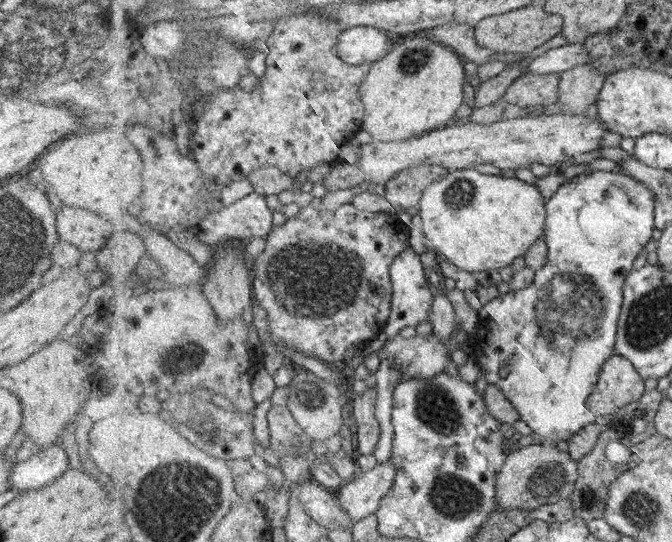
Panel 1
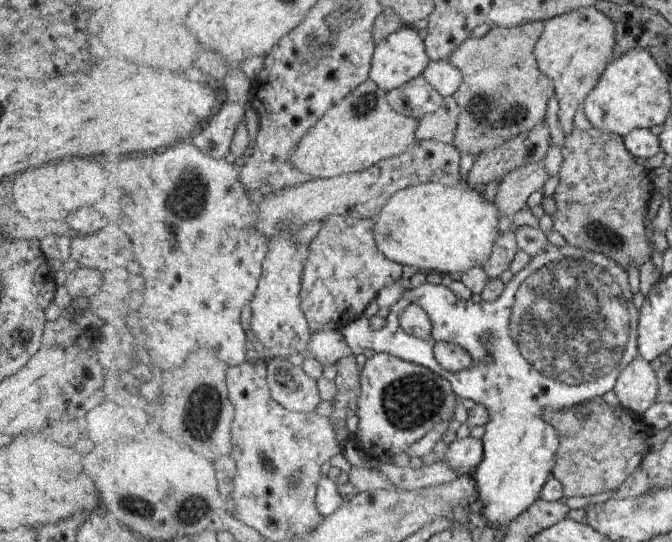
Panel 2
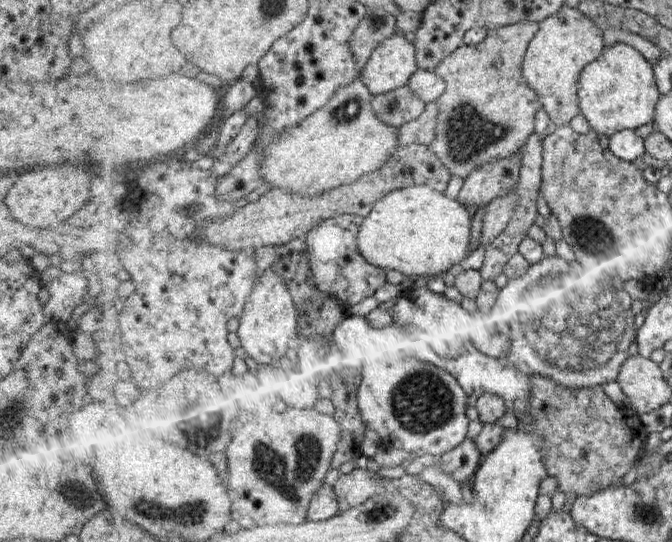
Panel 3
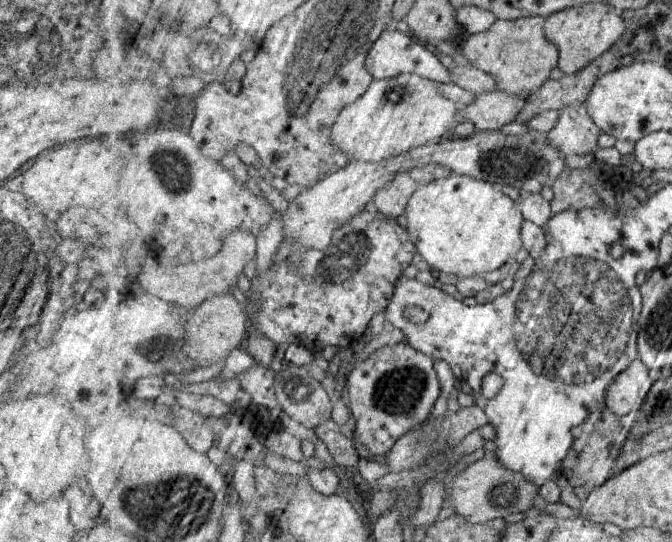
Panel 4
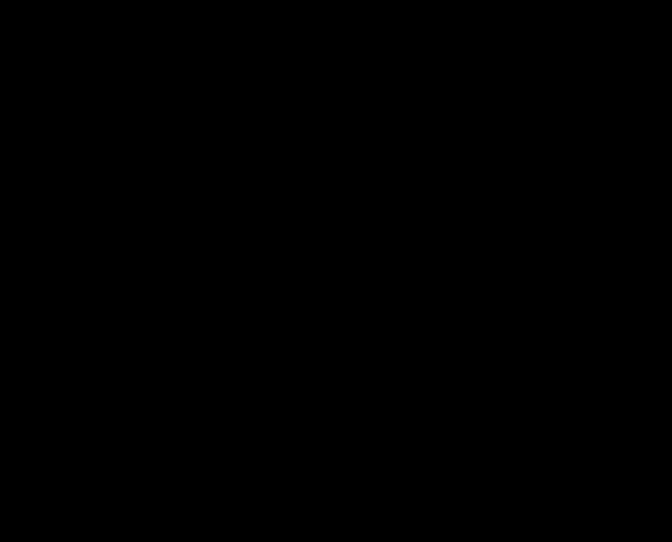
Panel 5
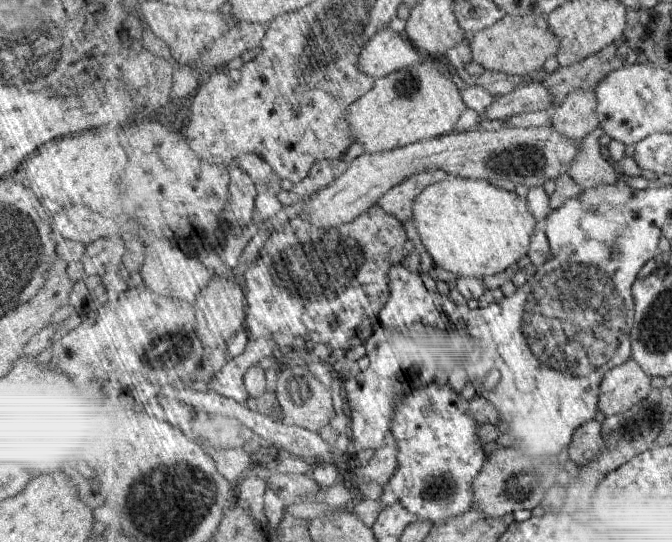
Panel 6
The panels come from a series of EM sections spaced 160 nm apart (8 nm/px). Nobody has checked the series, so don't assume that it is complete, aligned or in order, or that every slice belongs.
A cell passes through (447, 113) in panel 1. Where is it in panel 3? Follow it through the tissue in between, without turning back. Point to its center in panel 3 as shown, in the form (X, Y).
(347, 138)

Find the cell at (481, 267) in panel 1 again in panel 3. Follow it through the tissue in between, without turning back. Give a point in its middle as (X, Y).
(418, 230)

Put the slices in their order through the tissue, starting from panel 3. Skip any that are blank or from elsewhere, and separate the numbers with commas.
3, 2, 4, 6, 1

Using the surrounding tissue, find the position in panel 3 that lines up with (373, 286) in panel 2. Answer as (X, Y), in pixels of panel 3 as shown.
(367, 288)

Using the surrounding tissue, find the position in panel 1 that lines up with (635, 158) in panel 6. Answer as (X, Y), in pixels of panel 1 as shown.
(629, 151)

